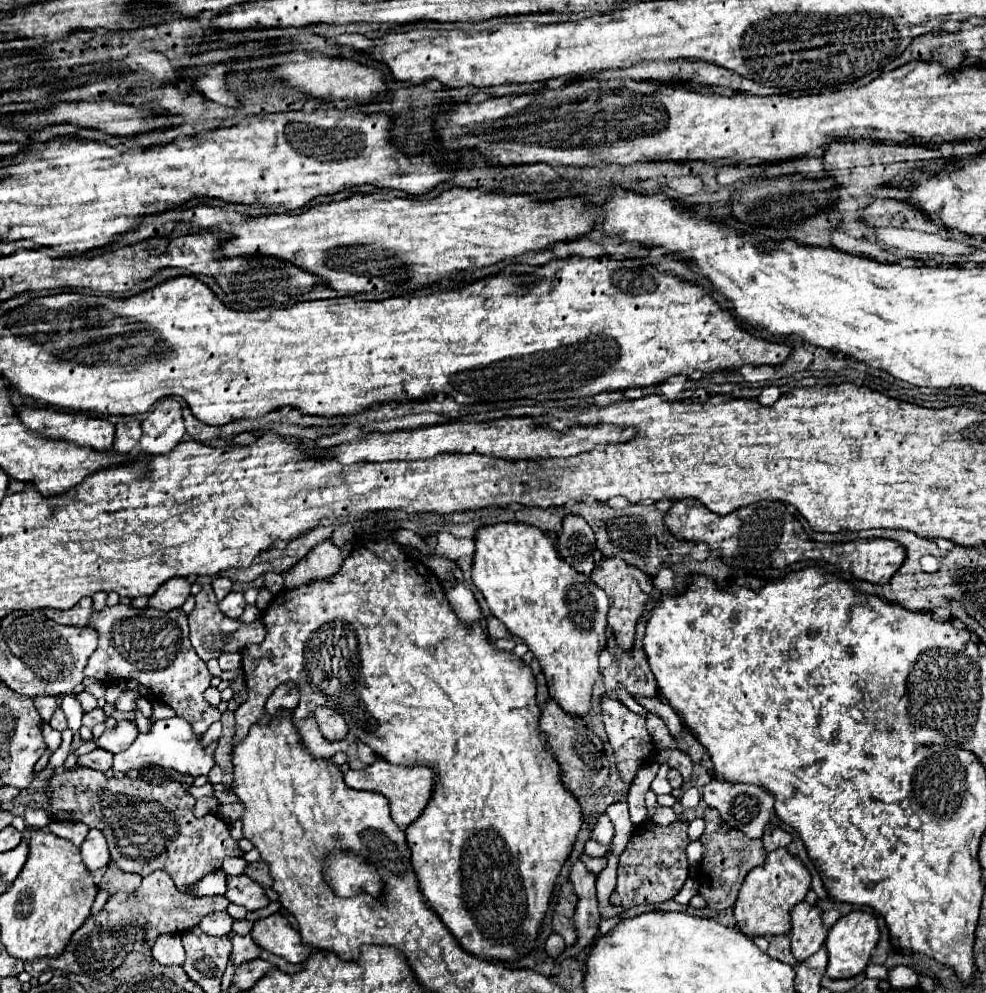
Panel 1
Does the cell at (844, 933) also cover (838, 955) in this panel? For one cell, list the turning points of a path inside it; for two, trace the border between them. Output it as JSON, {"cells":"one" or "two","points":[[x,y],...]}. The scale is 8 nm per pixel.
{"cells":"one","points":[[847,940],[841,951]]}

